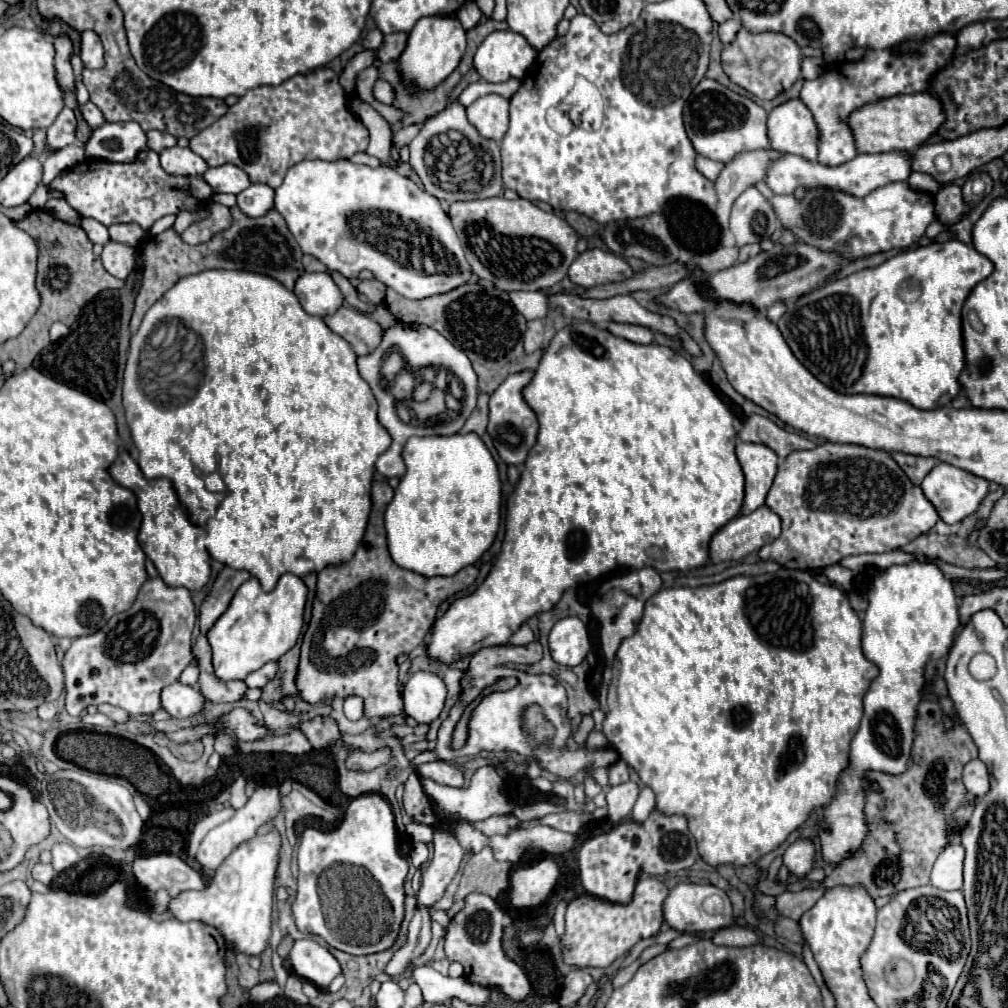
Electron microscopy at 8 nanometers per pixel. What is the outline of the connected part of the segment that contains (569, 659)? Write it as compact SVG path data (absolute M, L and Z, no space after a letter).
M575 616L561 618L549 632L549 650L553 660L559 664L577 666L587 656L590 648L587 628Z

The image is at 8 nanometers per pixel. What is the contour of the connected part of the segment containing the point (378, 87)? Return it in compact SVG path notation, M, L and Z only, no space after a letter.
M377 80L375 82L375 98L381 100L383 104L393 104L395 100L395 90L387 80Z

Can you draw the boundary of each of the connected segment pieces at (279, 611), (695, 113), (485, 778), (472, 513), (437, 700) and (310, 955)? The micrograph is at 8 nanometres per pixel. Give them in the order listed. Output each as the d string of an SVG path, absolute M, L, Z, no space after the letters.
M283 574L273 592L263 592L257 578L249 578L231 600L231 606L207 632L207 640L213 652L215 678L223 682L245 680L251 672L259 670L271 660L279 660L291 650L299 638L303 626L303 610L307 600L307 588L301 578Z
M703 78L695 86L683 110L685 130L697 152L711 160L721 160L721 162L729 162L749 150L767 148L769 146L767 116L769 116L767 110L755 104L751 98L741 96L725 88L717 80L709 78Z
M489 764L475 770L469 788L451 788L445 784L431 782L427 778L421 778L421 782L423 782L423 790L427 790L427 796L435 802L435 810L439 810L443 818L463 818L467 822L477 822L489 816L505 816L505 814L511 814L513 810L511 802L507 802L507 798L501 792L501 786L503 786L501 776L497 774L495 766L489 766Z
M477 434L411 438L403 448L407 472L385 512L385 530L391 558L405 570L431 576L451 576L473 566L495 542L501 520L501 480L497 464Z
M417 670L409 676L401 692L405 702L405 714L421 724L429 724L441 714L445 694L445 684L437 674L429 670Z
M311 938L295 940L289 960L299 978L311 980L319 990L327 990L331 980L341 972L337 958L319 942Z

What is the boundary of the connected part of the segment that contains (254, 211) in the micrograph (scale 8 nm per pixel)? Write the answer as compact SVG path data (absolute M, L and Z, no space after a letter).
M251 184L243 194L237 194L237 206L251 218L259 218L273 208L273 190L267 184Z

